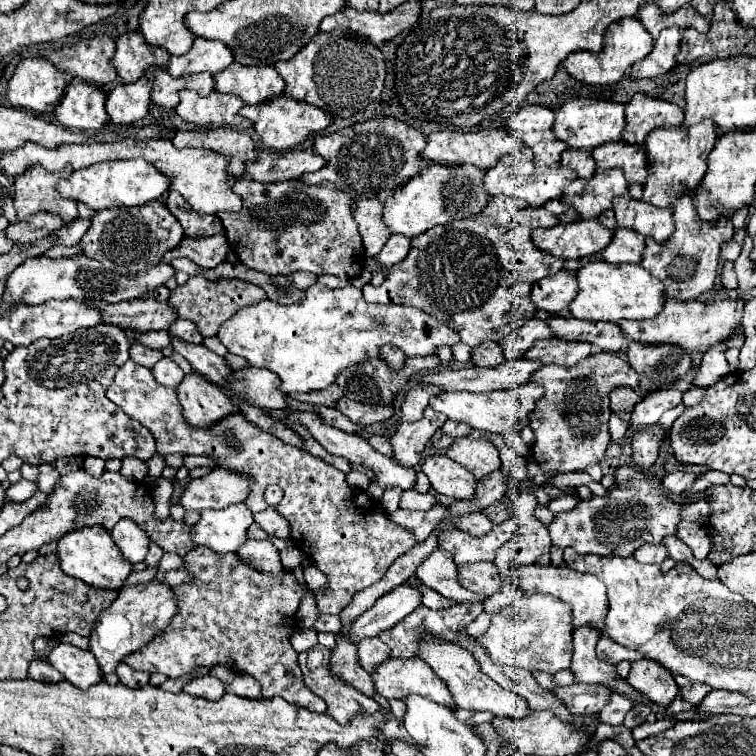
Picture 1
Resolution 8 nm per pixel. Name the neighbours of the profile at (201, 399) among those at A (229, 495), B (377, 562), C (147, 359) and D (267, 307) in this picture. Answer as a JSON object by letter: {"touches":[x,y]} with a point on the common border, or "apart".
{"A":"apart","B":{"touches":[194,424]},"C":"apart","D":"apart"}

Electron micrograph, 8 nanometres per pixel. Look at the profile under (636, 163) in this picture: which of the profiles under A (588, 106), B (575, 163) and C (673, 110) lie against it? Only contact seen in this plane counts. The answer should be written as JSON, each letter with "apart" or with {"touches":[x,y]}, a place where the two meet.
{"A":{"touches":[605,142]},"B":{"touches":[593,160]},"C":{"touches":[631,145]}}

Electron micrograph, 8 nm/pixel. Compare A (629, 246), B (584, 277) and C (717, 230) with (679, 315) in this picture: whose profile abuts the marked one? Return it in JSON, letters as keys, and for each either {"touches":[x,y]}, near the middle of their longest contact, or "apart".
{"A":"apart","B":{"touches":[644,318]},"C":{"touches":[683,301]}}

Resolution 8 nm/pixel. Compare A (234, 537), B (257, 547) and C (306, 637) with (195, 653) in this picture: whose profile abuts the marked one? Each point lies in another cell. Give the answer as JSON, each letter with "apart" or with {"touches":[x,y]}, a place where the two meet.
{"A":{"touches":[214,550]},"B":{"touches":[257,569]},"C":{"touches":[290,641]}}

